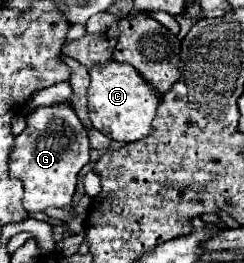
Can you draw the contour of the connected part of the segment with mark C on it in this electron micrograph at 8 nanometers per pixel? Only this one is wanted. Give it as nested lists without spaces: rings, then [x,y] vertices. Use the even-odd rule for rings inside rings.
[[[117,61],[95,65],[89,73],[91,73],[91,85],[87,89],[87,107],[93,129],[121,143],[131,143],[149,135],[151,121],[155,117],[157,105],[161,103],[161,97],[157,97],[153,89],[145,85],[145,79],[131,65]]]

